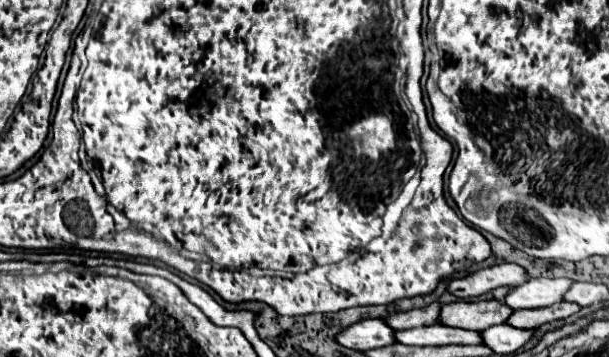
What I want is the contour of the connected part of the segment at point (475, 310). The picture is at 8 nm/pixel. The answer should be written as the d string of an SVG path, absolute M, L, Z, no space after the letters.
M455 301L443 305L439 311L439 323L469 331L483 331L491 325L503 323L513 311L499 301Z

